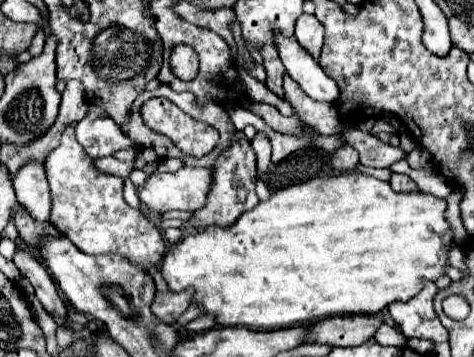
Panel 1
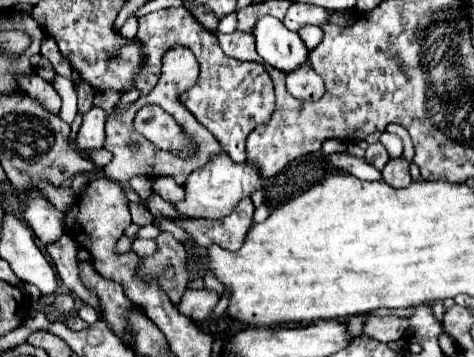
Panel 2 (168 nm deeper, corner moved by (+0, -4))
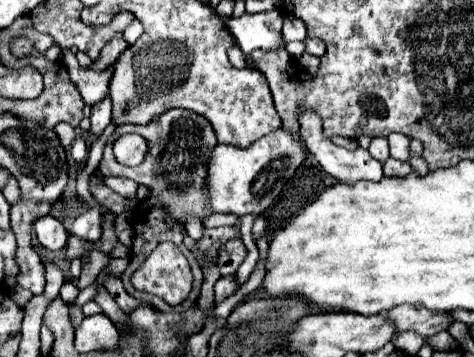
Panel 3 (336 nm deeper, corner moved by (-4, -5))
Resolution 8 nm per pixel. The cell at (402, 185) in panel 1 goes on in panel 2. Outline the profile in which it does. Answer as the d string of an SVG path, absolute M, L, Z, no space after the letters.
M396 157L390 159L386 163L386 167L382 169L382 177L386 183L390 183L392 187L408 187L412 183L410 173L408 173L408 161L404 157Z

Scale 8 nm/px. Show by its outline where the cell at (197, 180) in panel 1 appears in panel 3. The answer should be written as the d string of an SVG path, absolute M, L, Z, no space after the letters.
M278 128L256 140L250 148L218 144L208 166L208 192L214 212L224 214L262 214L282 192L284 184L304 164L306 152L302 144L286 128Z

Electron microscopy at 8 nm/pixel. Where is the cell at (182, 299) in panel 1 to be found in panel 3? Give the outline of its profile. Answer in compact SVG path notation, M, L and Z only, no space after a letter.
M234 274L222 276L222 278L216 282L216 286L214 286L214 292L216 292L216 304L220 304L220 302L226 300L228 296L232 296L236 290L238 290L236 276L234 276Z

